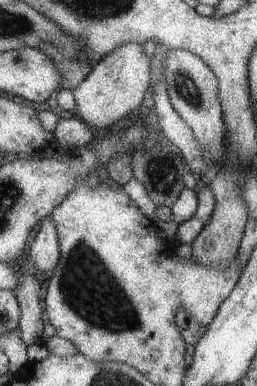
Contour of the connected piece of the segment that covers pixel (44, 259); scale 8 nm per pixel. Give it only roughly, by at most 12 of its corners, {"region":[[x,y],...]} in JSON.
{"region":[[41,219],[28,249],[40,271],[52,271],[59,258],[57,231]]}

